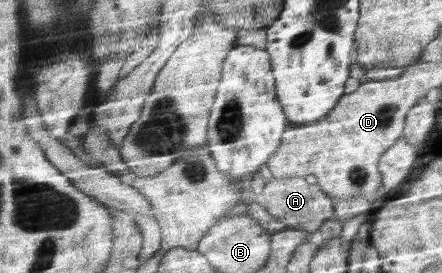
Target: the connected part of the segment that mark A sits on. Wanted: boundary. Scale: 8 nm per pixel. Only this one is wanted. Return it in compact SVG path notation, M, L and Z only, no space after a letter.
M291 177L288 179L273 179L266 183L261 201L268 212L283 222L283 226L269 226L274 233L285 229L299 229L303 224L319 222L321 226L329 219L335 218L335 203L317 183L310 184L306 177Z

